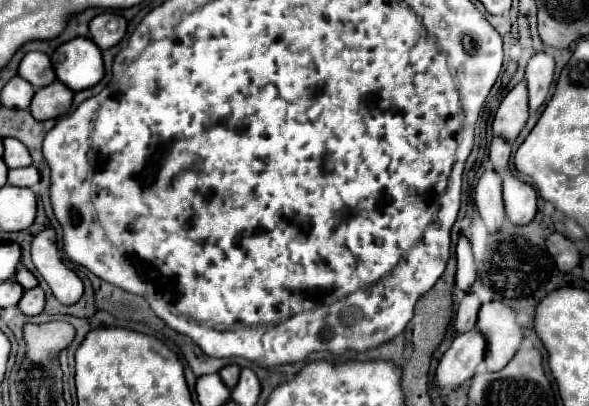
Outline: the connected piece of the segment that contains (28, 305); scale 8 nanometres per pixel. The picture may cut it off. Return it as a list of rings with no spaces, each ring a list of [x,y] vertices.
[[[35,287],[35,289],[25,291],[17,307],[19,307],[25,315],[29,315],[29,317],[43,313],[43,309],[45,309],[45,293],[43,293],[43,289],[41,289],[41,287]]]

